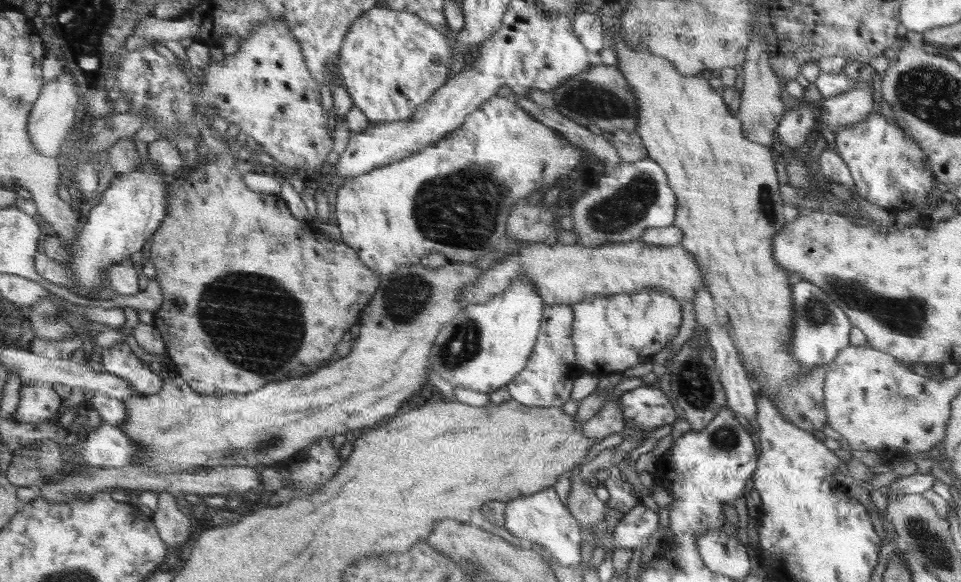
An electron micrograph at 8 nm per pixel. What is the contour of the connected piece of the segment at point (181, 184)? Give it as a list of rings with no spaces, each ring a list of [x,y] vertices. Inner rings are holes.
[[[227,153],[213,157],[212,162],[205,163],[204,166],[194,167],[194,172],[184,179],[178,178],[176,184],[168,188],[166,217],[156,230],[156,234],[152,236],[145,254],[146,259],[152,261],[156,268],[155,278],[164,297],[161,307],[153,313],[153,325],[163,335],[165,350],[174,362],[175,372],[187,381],[192,390],[214,396],[254,393],[264,385],[285,381],[288,372],[300,364],[316,364],[316,360],[318,362],[328,360],[334,354],[334,346],[350,330],[350,326],[358,322],[360,316],[360,310],[340,310],[340,308],[364,308],[382,283],[380,274],[368,270],[358,260],[356,252],[348,248],[346,243],[341,240],[331,240],[323,235],[312,221],[296,220],[279,194],[256,193],[248,188],[234,158]],[[180,300],[184,301],[183,308],[178,306]],[[332,308],[340,312],[334,314]]]

